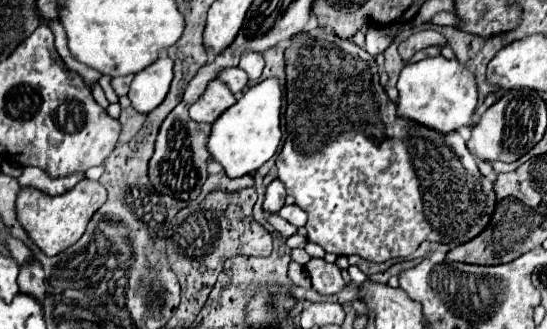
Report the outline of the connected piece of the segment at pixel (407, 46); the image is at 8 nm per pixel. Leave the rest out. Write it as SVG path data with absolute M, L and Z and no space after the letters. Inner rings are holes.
M420 30L420 32L414 32L412 36L408 36L400 46L398 46L398 54L404 62L408 62L418 50L422 48L428 48L432 44L440 44L444 46L446 40L442 34L438 34L436 30Z

